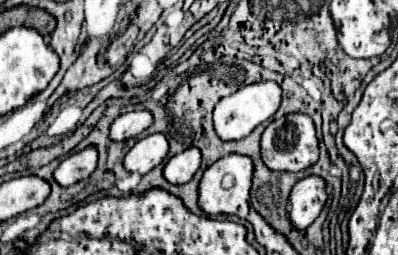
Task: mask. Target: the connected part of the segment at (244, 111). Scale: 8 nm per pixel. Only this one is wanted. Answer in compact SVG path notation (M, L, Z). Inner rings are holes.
M258 82L240 88L238 92L222 98L214 108L214 130L222 140L242 140L246 138L258 124L266 122L280 106L282 90L276 82Z

